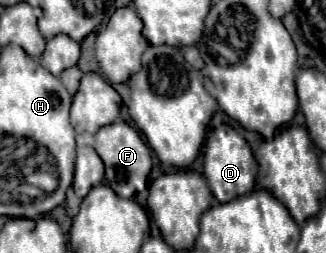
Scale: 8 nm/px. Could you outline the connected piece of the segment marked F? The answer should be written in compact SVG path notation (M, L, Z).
M114 121L110 125L104 125L94 135L94 149L100 155L100 159L106 165L106 183L120 195L132 199L138 191L146 191L146 177L152 169L152 153L148 145L142 141L138 131L130 127L124 121Z

